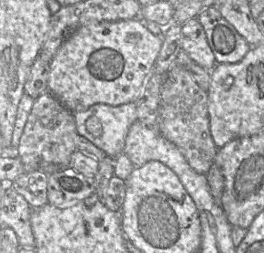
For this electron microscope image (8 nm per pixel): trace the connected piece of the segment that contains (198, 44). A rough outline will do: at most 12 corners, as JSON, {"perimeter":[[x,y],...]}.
{"perimeter":[[197,17],[181,27],[182,49],[200,66],[217,62]]}

